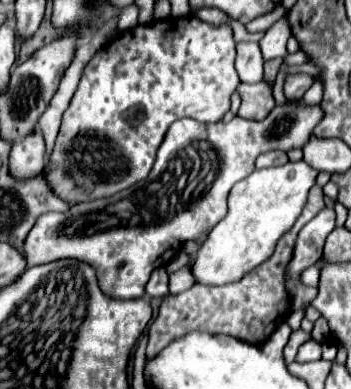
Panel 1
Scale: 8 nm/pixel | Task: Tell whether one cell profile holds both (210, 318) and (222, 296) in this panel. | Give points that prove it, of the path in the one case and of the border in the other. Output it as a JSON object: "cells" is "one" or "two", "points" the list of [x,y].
{"cells":"one","points":[[221,309]]}

